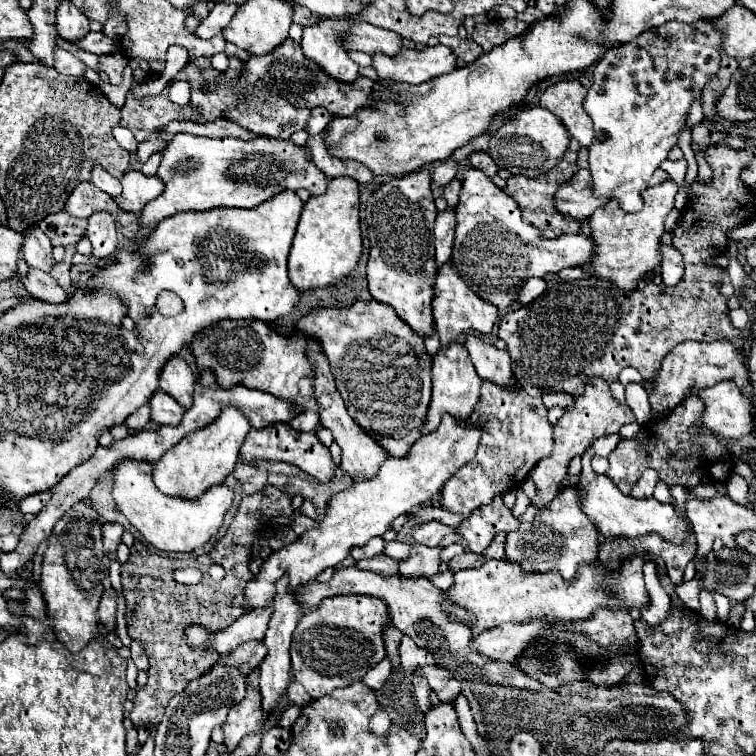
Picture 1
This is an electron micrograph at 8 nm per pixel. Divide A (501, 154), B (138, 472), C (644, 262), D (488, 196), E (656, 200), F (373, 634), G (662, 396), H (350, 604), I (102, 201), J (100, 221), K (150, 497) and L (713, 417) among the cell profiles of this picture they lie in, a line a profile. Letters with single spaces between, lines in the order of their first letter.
A
B K
C E
D
F H
G
I
J
L

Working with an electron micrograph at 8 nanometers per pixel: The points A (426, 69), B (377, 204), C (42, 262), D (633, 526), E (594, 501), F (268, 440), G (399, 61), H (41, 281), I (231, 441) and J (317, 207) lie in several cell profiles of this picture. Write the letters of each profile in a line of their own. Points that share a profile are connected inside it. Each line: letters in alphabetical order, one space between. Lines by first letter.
A G
B
C
D E
F
H
I
J

